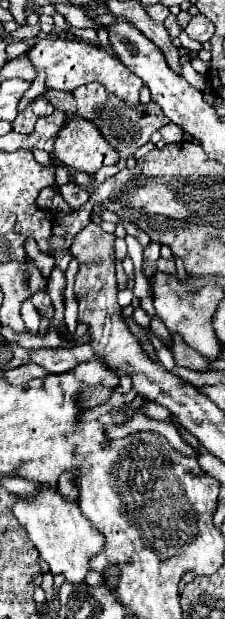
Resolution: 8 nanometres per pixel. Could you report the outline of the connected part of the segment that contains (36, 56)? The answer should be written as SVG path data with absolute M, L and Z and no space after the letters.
M45 37L45 39L39 39L25 55L33 63L37 73L41 69L45 71L45 75L47 75L45 85L51 89L73 93L79 85L99 81L107 91L111 91L111 95L117 95L129 107L135 107L139 103L139 91L143 87L143 81L135 73L131 73L115 55L99 49L97 45L79 41L79 39Z

